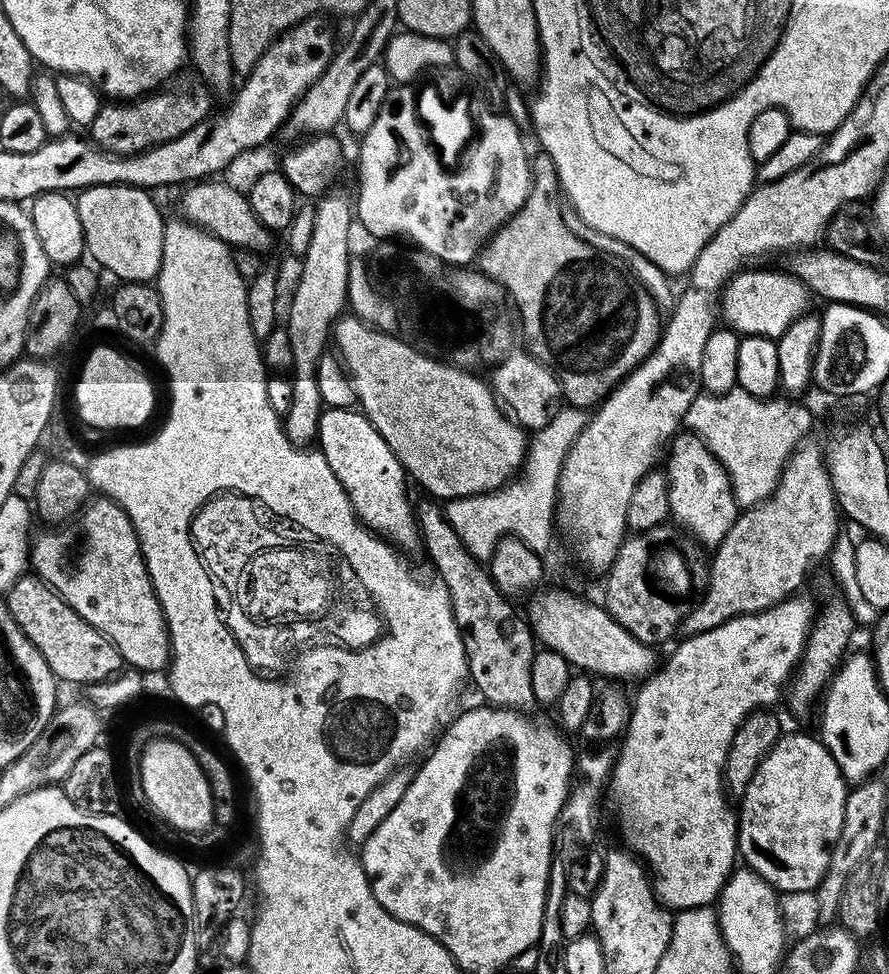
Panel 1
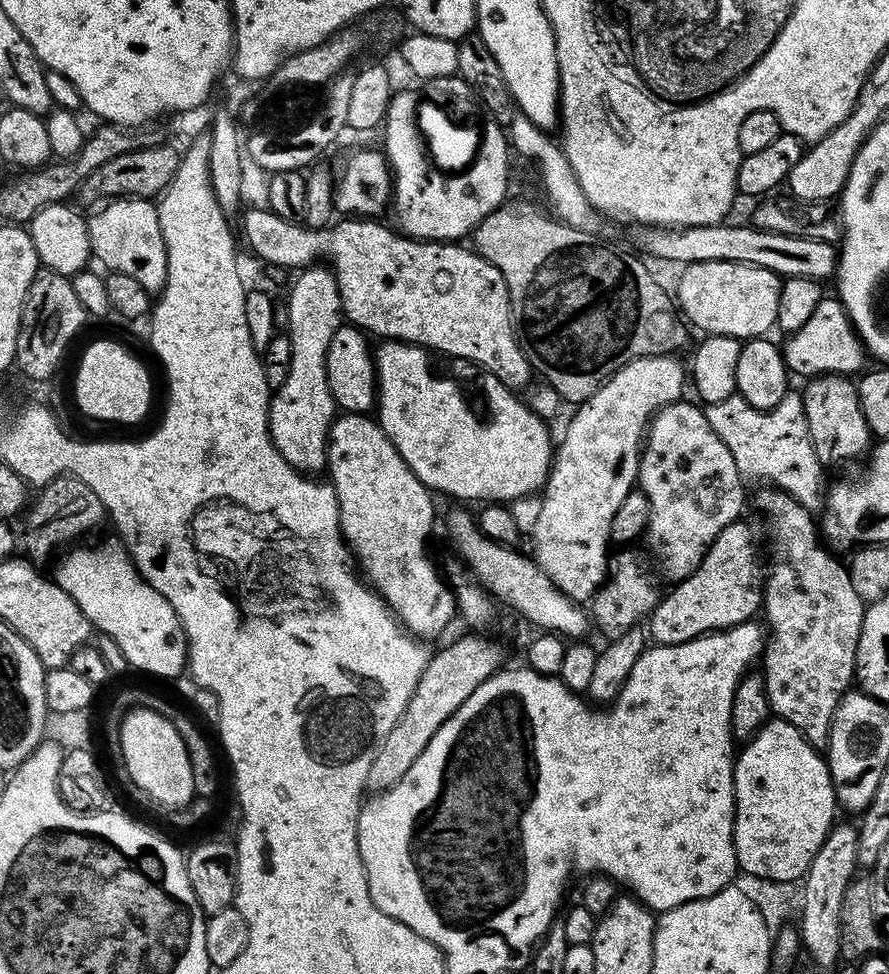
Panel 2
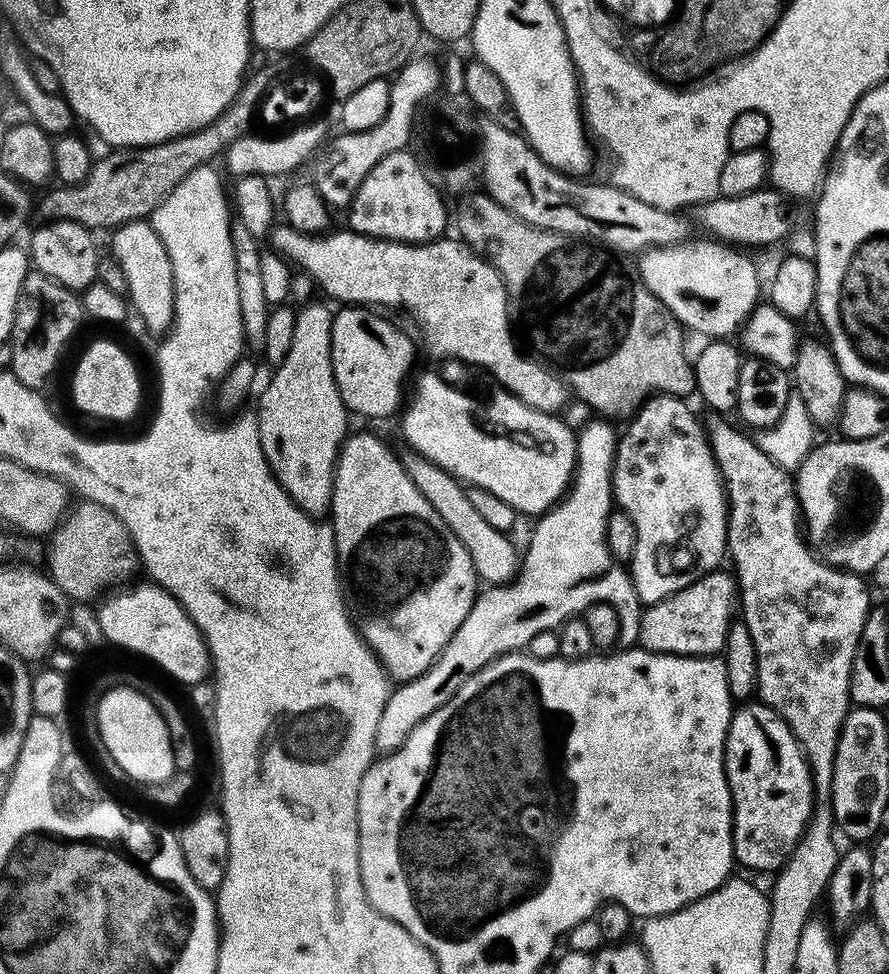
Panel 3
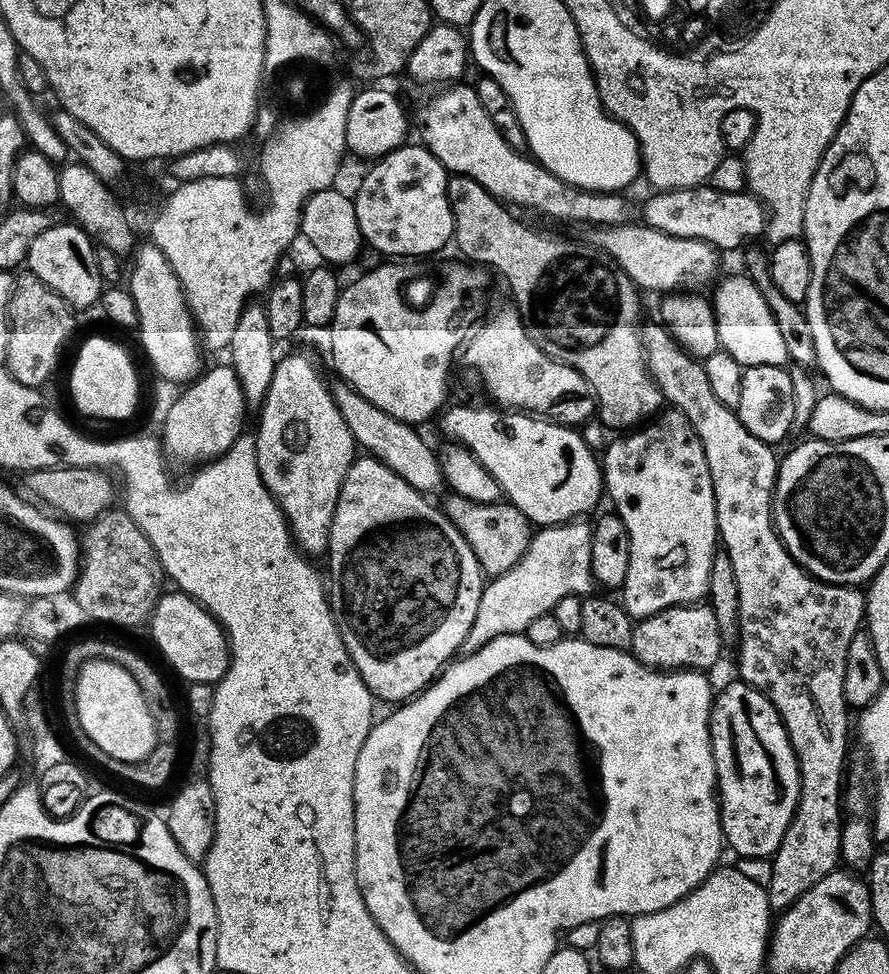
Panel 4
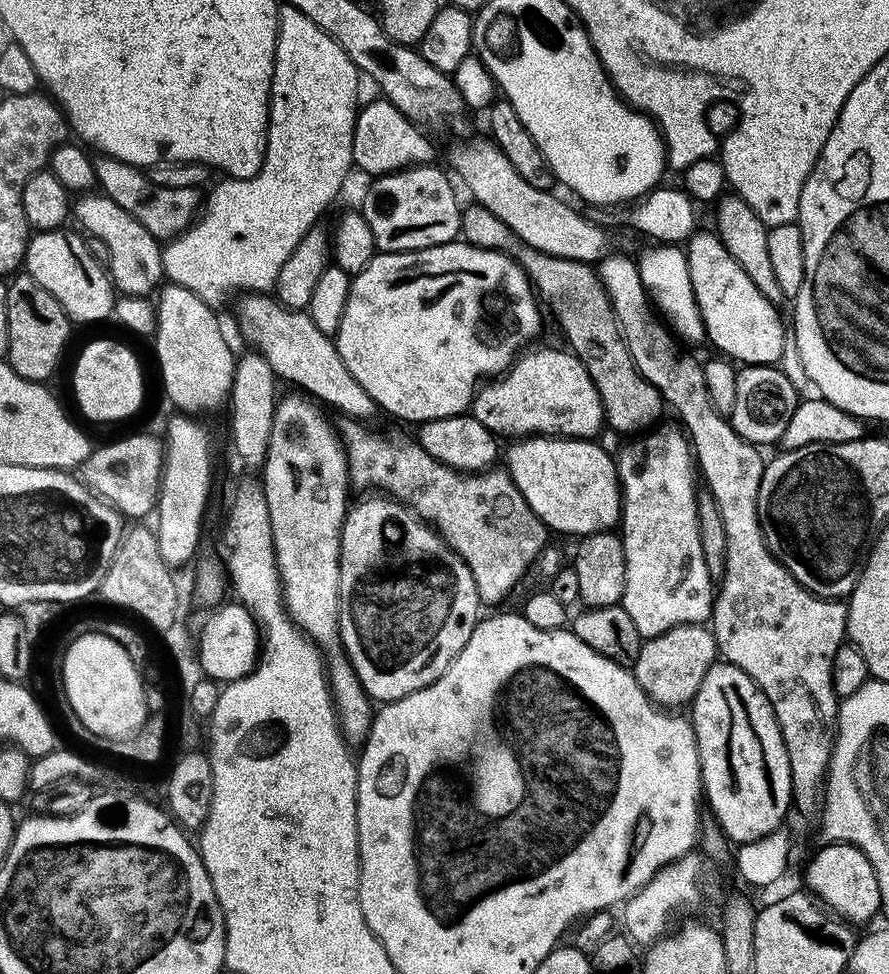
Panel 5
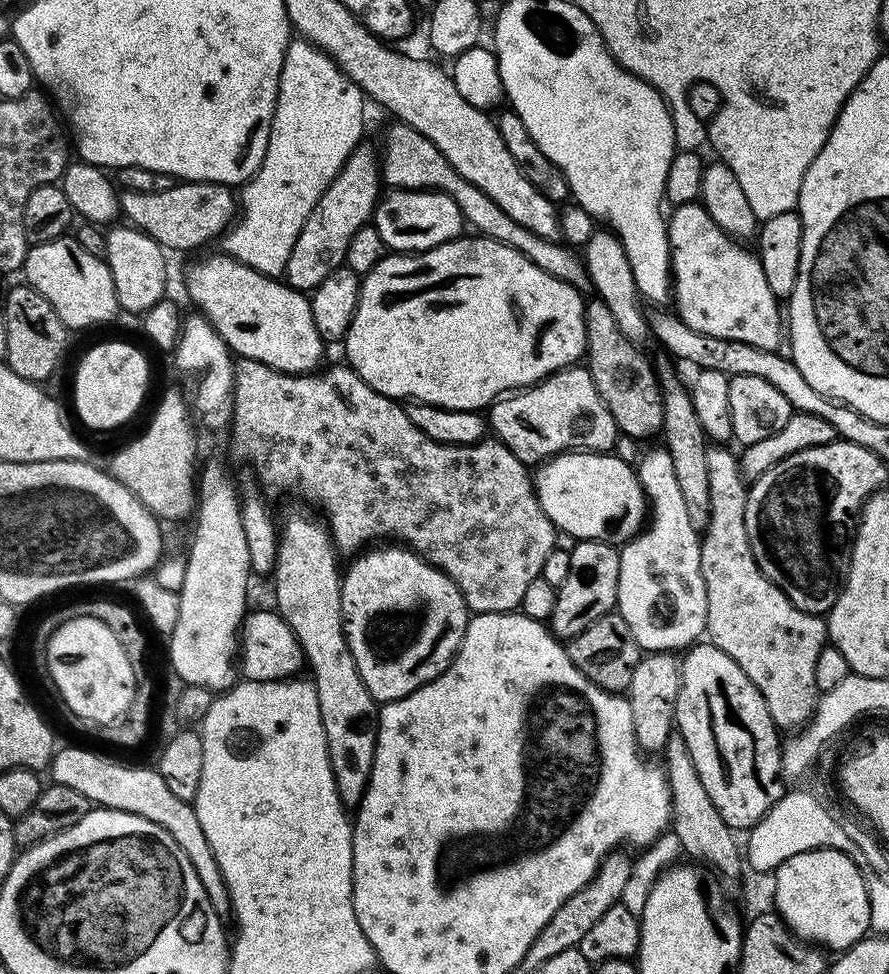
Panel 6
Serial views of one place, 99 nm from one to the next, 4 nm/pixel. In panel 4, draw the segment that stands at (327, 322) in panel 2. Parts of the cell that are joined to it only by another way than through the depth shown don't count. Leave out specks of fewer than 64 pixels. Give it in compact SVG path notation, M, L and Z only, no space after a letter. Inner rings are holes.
M300 352L279 357L270 390L258 412L260 425L254 439L264 488L270 490L288 519L297 548L309 557L323 557L328 551L342 482L358 456L356 439L334 402L329 381L324 381L319 366Z

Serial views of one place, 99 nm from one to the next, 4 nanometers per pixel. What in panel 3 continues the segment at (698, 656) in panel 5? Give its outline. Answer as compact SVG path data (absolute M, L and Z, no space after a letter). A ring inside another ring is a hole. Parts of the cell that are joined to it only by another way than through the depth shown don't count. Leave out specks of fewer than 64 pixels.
M731 571L707 572L690 586L662 598L662 602L647 605L642 618L639 647L651 652L674 654L675 656L715 656L723 653L730 626L734 623L732 611L738 608L738 580Z

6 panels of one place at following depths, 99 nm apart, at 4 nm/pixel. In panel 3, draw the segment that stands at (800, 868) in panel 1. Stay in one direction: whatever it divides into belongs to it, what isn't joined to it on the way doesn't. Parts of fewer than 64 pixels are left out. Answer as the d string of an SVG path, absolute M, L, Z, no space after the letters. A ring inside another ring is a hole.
M744 702L732 713L726 734L724 769L732 795L732 855L737 865L745 864L753 872L777 873L788 861L794 846L802 838L812 817L812 771L790 726L770 705L763 702Z

